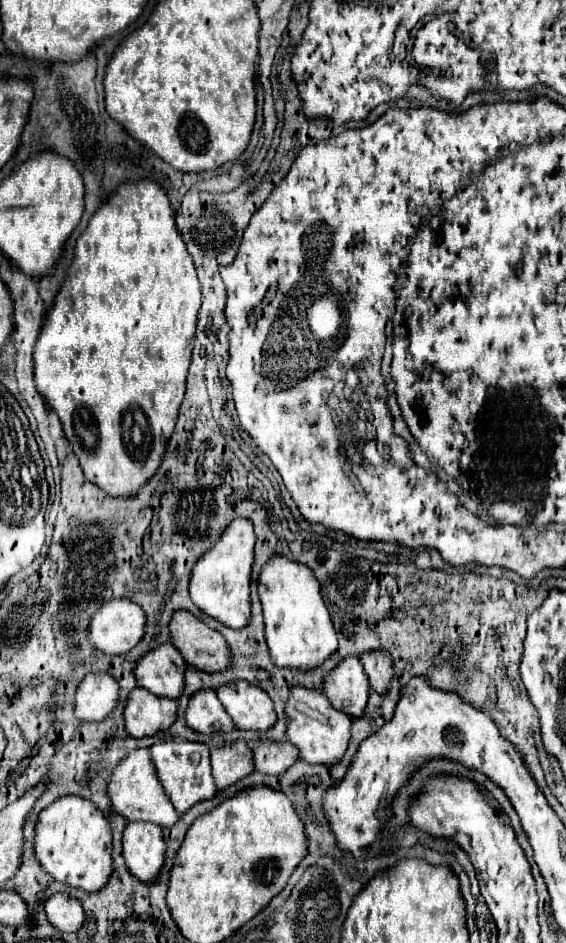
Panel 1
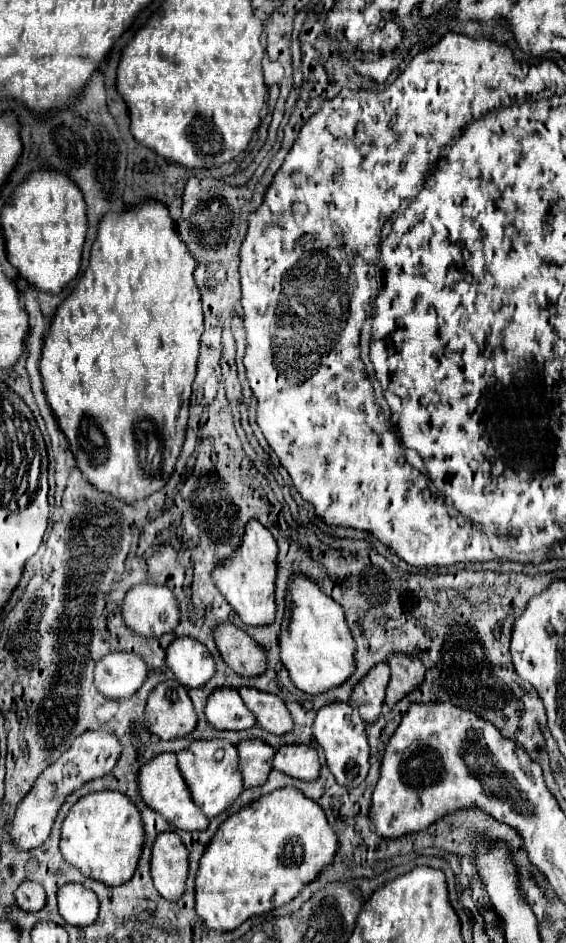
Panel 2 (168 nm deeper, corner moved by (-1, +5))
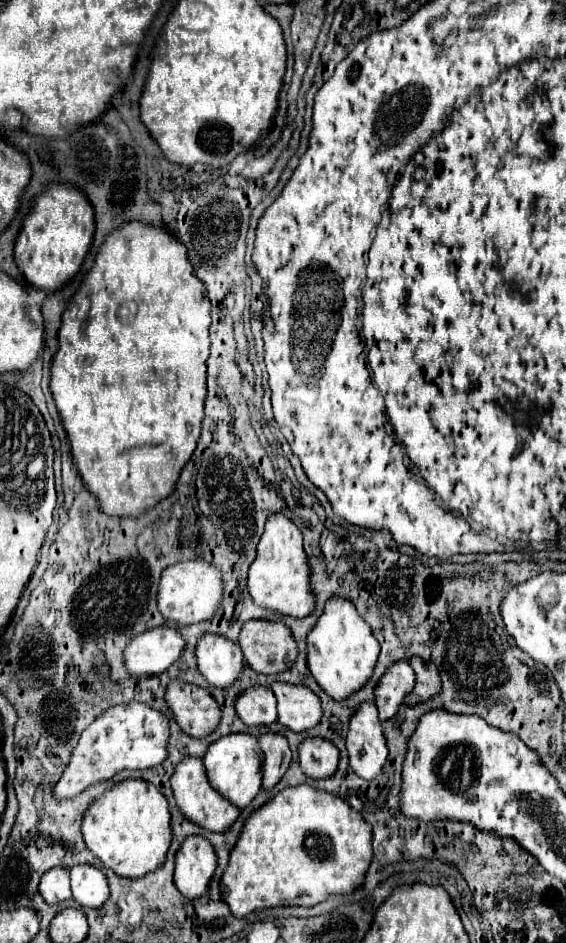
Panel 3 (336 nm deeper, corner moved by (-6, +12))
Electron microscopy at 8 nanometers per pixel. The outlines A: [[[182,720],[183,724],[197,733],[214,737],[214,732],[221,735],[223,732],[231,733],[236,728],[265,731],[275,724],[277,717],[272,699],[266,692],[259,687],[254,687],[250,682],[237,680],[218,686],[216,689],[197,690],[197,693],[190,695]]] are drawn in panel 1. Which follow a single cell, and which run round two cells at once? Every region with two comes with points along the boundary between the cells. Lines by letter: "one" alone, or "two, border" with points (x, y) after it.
A: two, border (215, 689), (217, 699), (236, 727)

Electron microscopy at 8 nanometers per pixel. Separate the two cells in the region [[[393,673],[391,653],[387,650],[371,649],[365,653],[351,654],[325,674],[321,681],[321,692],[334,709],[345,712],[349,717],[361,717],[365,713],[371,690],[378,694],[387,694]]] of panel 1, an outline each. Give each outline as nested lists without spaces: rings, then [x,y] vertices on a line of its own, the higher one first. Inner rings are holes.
[[[371,649],[359,653],[358,657],[366,676],[369,677],[371,690],[378,694],[387,694],[394,673],[391,653],[387,650]]]
[[[358,654],[344,658],[325,674],[321,692],[334,709],[345,712],[349,717],[364,715],[371,687]]]

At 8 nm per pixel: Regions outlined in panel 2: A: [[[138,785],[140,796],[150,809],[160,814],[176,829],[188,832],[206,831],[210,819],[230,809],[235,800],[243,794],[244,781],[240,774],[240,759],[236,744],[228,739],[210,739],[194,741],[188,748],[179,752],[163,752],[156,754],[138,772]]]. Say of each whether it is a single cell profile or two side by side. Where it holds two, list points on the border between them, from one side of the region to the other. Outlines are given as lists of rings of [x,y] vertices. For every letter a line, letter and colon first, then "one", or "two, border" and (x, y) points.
A: two, border (176, 752), (177, 766), (189, 789), (192, 800), (210, 818)

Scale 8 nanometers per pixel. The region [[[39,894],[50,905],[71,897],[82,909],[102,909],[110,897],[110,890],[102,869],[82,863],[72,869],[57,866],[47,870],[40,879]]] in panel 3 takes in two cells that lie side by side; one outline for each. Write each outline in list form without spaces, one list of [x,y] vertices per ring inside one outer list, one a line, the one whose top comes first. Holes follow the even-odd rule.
[[[78,864],[69,869],[71,876],[71,898],[74,898],[82,909],[102,909],[110,897],[109,884],[102,869],[90,864]]]
[[[51,868],[40,879],[39,894],[48,904],[58,904],[72,896],[69,869]]]

